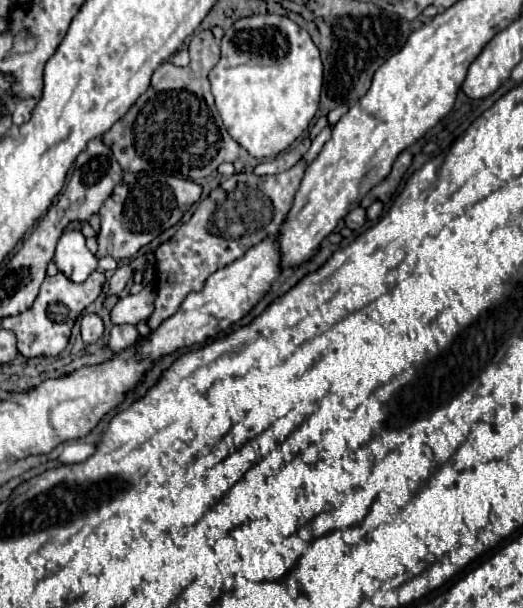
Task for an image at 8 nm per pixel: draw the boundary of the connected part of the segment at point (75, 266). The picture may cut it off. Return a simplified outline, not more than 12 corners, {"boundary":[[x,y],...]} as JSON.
{"boundary":[[61,235],[53,261],[73,283],[97,269],[85,237]]}

